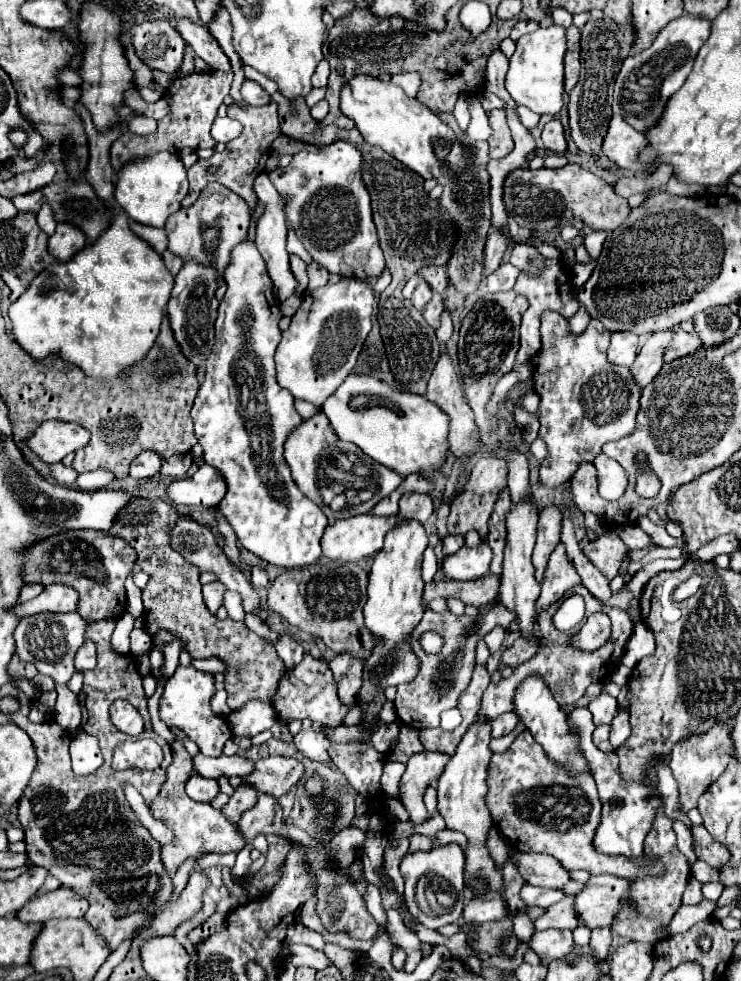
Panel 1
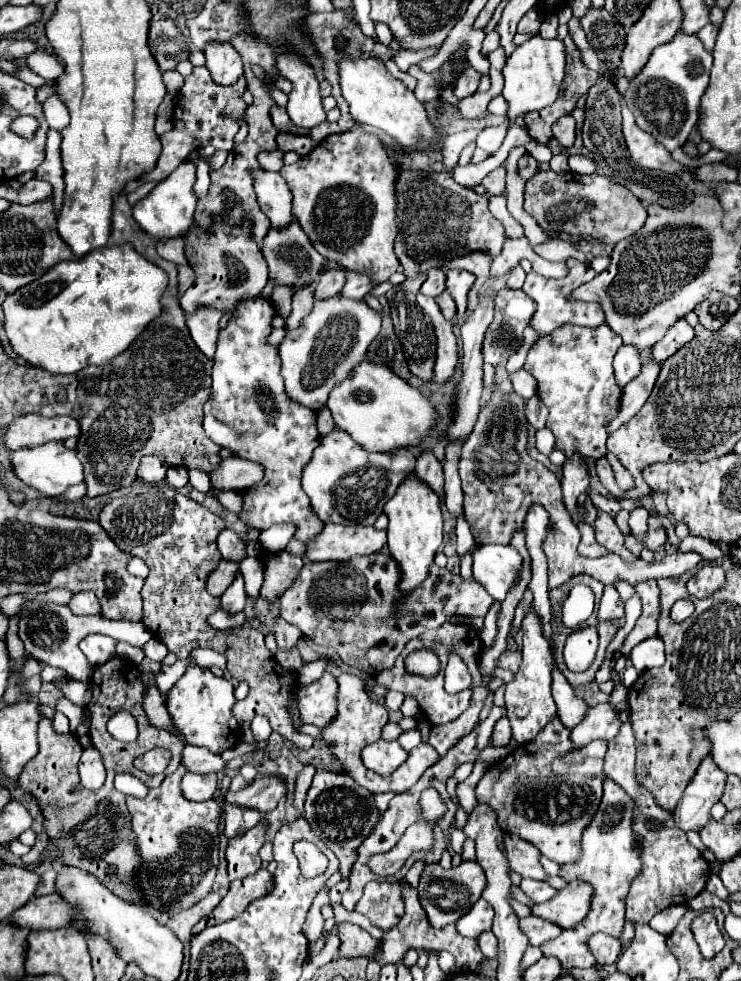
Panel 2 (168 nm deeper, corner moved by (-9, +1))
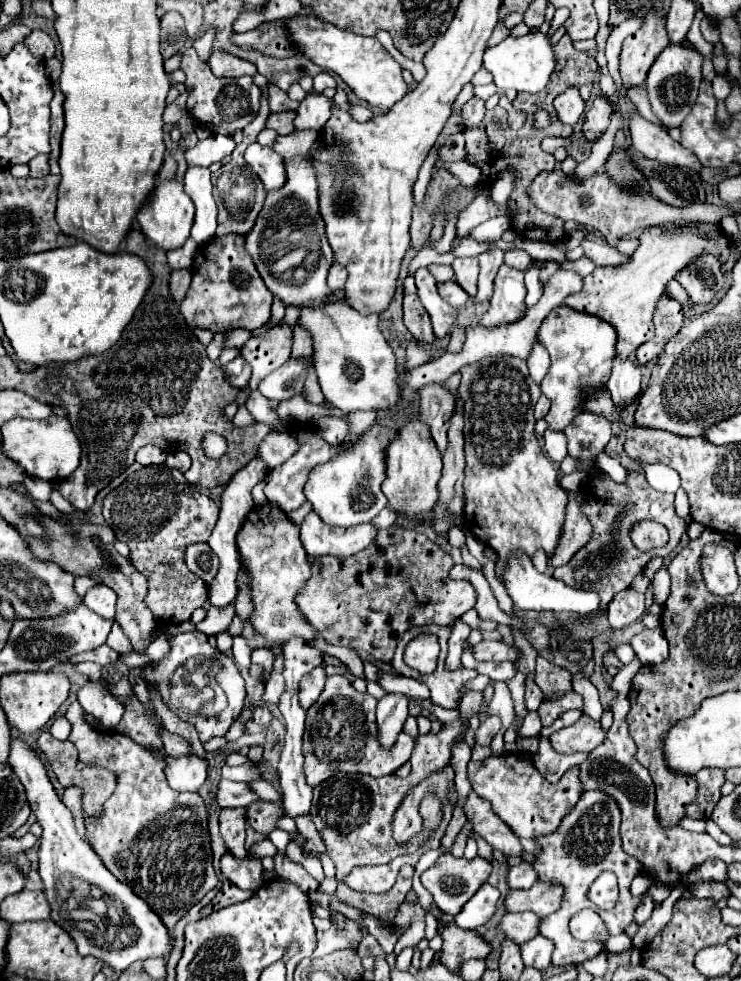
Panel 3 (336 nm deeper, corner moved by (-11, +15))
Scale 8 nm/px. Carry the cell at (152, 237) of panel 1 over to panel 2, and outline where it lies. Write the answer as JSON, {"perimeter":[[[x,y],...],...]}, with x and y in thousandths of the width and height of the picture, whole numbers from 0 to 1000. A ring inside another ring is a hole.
{"perimeter":[[[244,242],[212,246],[212,248],[209,248],[209,254],[212,254],[212,258],[215,258],[220,264],[225,264],[225,266],[231,266],[231,268],[236,268],[236,270],[252,268],[252,266],[250,266],[250,260],[247,260],[247,244],[244,244]]]}

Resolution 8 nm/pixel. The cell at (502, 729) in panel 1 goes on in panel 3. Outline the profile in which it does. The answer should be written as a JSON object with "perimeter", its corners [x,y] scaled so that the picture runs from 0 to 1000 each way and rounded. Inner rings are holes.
{"perimeter":[[[660,731],[657,735],[652,735],[646,739],[646,743],[641,747],[641,757],[644,759],[660,759],[673,743],[676,743],[676,733],[673,731]]]}

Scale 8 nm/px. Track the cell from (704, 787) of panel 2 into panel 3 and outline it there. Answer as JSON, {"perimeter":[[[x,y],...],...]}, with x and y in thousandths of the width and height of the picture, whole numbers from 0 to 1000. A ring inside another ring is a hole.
{"perimeter":[[[946,784],[943,790],[938,790],[938,796],[943,798],[943,810],[938,819],[927,823],[927,833],[957,835],[973,814],[973,802],[978,798],[976,784]]]}

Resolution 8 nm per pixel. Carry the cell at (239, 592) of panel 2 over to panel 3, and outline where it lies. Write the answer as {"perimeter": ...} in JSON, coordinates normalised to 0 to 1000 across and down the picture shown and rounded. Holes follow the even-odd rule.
{"perimeter":[[[306,617],[304,621],[285,619],[279,623],[279,629],[271,635],[266,635],[263,639],[266,639],[266,643],[271,643],[277,647],[293,647],[293,645],[298,645],[298,643],[304,643],[309,639],[314,629],[317,629],[314,617]]]}

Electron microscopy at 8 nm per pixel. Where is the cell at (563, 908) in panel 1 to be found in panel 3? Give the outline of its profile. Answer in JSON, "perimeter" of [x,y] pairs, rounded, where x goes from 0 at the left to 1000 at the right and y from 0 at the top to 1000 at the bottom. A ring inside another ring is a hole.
{"perimeter":[[[684,931],[673,939],[671,947],[676,953],[682,953],[682,957],[706,963],[709,959],[725,953],[725,943],[727,943],[727,935],[722,931]]]}

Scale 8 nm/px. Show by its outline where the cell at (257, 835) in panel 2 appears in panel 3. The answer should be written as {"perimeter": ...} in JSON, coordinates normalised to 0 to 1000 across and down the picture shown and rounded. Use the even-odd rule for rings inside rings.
{"perimeter":[[[312,870],[298,874],[298,890],[323,906],[336,906],[336,908],[347,908],[350,904],[355,904],[355,896],[352,896],[352,878],[350,876],[339,876],[333,874],[331,878],[320,878]]]}

